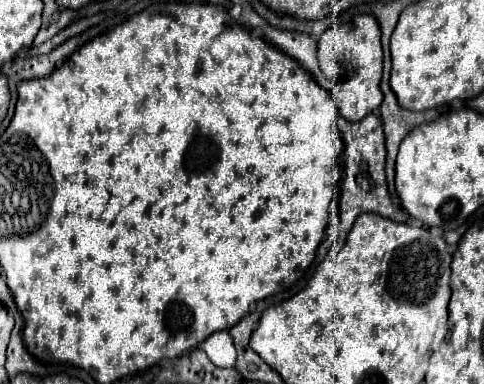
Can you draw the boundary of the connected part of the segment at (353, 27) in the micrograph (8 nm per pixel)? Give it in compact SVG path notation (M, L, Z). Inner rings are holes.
M355 16L347 24L327 28L327 32L321 36L317 44L317 58L325 78L333 84L331 96L345 120L357 122L375 108L379 108L379 104L383 102L383 94L379 90L383 74L383 50L381 28L373 16Z

